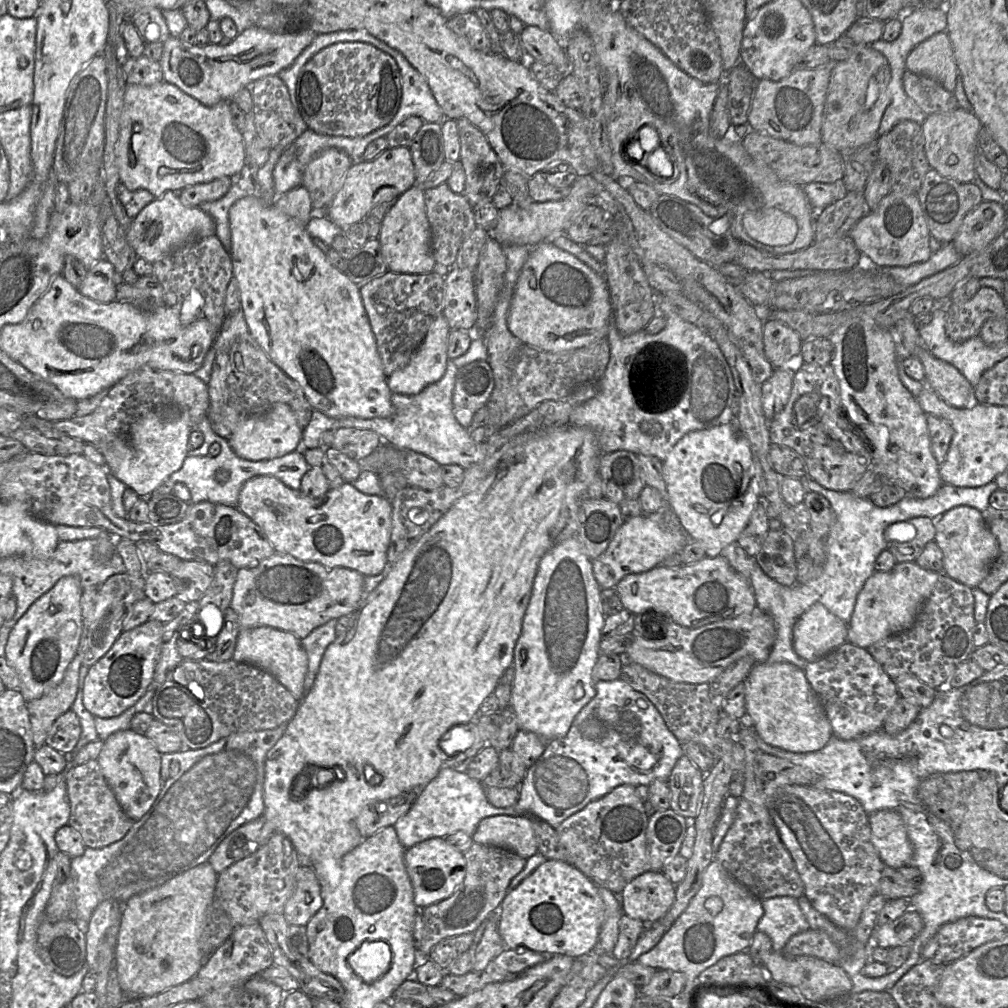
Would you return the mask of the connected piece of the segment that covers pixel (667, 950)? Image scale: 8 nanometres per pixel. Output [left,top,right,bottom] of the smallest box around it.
[637,859,763,982]

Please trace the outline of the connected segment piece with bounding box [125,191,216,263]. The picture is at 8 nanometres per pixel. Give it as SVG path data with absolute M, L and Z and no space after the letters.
M168 191L163 196L155 198L144 207L125 231L126 241L136 252L137 256L151 263L164 259L187 242L214 235L216 235L216 224L212 217L200 207L187 207L183 205L178 192L173 191Z

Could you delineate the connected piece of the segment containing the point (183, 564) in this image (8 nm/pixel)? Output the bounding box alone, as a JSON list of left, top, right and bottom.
[171,560,214,603]

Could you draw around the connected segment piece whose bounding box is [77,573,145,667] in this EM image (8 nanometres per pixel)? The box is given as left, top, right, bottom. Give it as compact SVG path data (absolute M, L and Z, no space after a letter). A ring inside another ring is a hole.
M128 573L115 574L98 589L93 620L81 636L77 654L81 664L91 667L113 646L123 632L123 625L131 616L133 606L144 597L145 577L134 577Z

